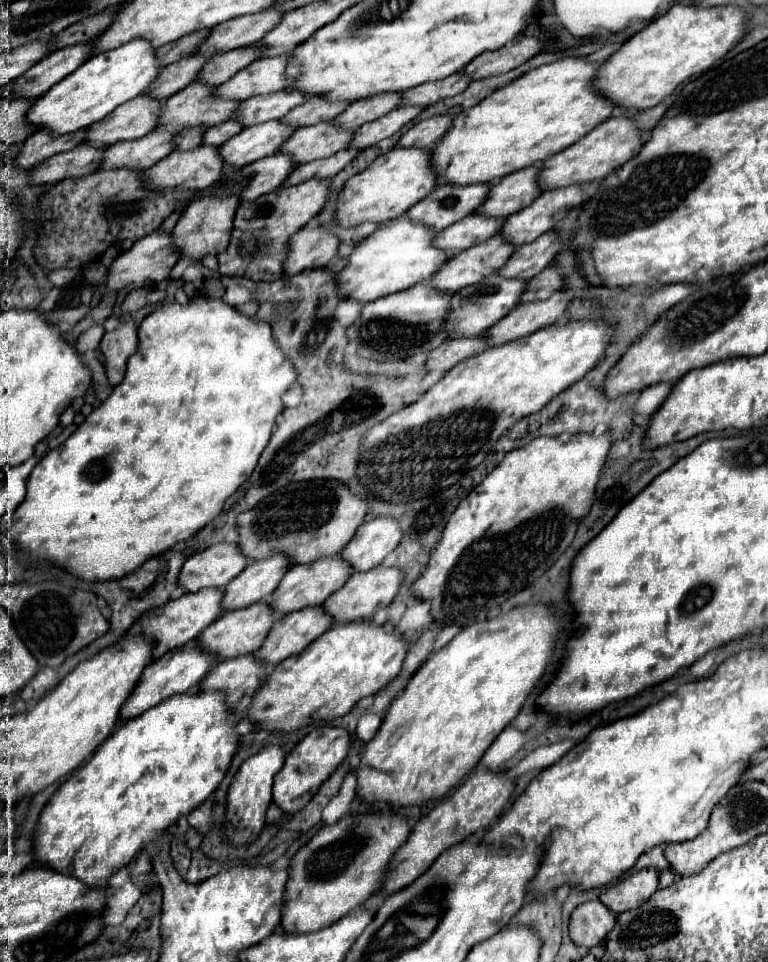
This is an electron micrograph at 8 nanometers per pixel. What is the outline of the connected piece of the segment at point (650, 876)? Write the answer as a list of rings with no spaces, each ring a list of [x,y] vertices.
[[[653,867],[641,869],[633,875],[629,875],[627,879],[619,881],[617,885],[607,887],[601,893],[601,901],[615,913],[623,913],[623,911],[631,911],[637,909],[639,905],[643,905],[659,887],[659,873]]]

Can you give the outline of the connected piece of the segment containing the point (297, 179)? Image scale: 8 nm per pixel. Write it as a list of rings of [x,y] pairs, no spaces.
[[[343,149],[327,159],[317,159],[311,163],[303,163],[297,169],[293,169],[293,173],[287,177],[287,181],[283,185],[297,185],[303,183],[307,179],[333,179],[341,169],[345,169],[357,155],[361,153],[361,149]]]

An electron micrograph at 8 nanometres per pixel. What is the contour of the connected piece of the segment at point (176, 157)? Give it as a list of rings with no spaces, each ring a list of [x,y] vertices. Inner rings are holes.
[[[199,145],[199,147],[189,149],[189,151],[177,149],[169,157],[155,163],[153,167],[147,169],[145,181],[151,189],[179,189],[179,191],[181,189],[197,189],[197,191],[203,191],[205,187],[209,187],[221,179],[223,167],[225,167],[225,161],[219,155],[217,145]]]

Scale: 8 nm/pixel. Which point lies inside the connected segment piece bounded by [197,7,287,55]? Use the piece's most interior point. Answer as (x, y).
(244, 30)

